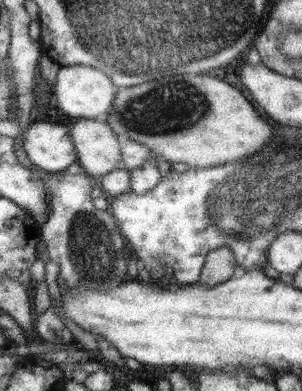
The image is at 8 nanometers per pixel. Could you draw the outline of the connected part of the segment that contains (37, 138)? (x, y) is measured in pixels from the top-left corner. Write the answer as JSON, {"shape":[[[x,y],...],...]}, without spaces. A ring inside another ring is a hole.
{"shape":[[[36,120],[30,126],[22,146],[33,164],[56,174],[78,160],[69,129],[64,125]]]}

